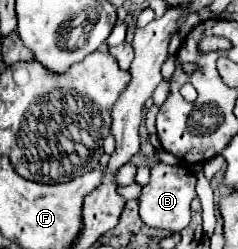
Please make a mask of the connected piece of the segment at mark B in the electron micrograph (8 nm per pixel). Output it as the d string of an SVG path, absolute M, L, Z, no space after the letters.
M154 164L150 168L150 182L142 188L142 194L138 198L140 202L140 218L144 224L150 228L160 228L160 230L170 230L170 232L180 232L190 224L190 202L196 196L196 176L192 172L178 174L178 164Z

